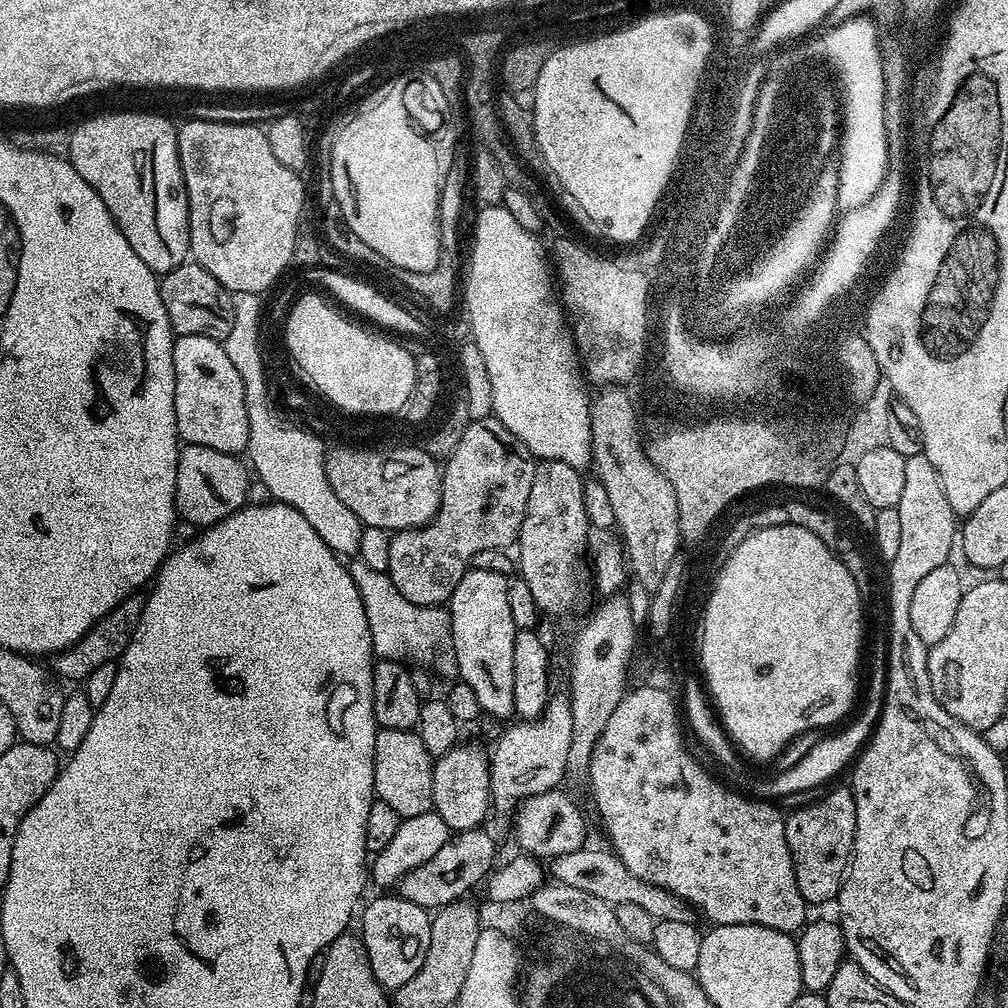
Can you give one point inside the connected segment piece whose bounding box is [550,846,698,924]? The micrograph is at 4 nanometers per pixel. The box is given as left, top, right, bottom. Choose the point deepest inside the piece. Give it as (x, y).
(597, 870)

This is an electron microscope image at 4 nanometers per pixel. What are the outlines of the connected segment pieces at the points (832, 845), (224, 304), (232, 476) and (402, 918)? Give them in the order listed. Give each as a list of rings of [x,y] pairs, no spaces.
[[[847,787],[824,792],[812,804],[791,809],[787,813],[784,829],[786,846],[790,846],[792,869],[798,882],[798,890],[809,906],[835,901],[840,887],[848,875],[852,859],[852,847],[856,837],[856,803]]]
[[[185,262],[163,273],[160,293],[176,336],[205,336],[223,342],[230,334],[230,326],[234,322],[232,293],[201,264]]]
[[[184,444],[179,453],[176,467],[176,511],[181,521],[189,520],[199,526],[211,526],[245,507],[249,499],[250,472],[243,463],[240,465],[236,461],[239,459],[233,453],[210,450],[210,446],[197,444]]]
[[[380,894],[377,900],[366,904],[358,916],[358,935],[366,946],[370,970],[374,970],[374,978],[378,978],[378,982],[386,990],[405,986],[421,969],[422,962],[426,959],[432,922],[429,909],[414,906],[414,902],[402,898],[399,894]]]

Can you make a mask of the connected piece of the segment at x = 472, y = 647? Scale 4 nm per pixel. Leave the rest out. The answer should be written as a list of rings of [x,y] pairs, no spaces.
[[[472,568],[464,573],[452,599],[446,605],[448,616],[452,619],[452,649],[456,655],[456,672],[459,679],[466,686],[470,686],[470,690],[474,690],[481,713],[489,712],[500,720],[511,717],[514,713],[514,638],[518,629],[510,610],[509,581],[508,576]]]

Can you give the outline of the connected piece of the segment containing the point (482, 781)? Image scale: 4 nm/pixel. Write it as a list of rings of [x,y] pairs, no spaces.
[[[457,742],[432,766],[432,806],[453,833],[481,827],[483,820],[490,816],[492,802],[489,753],[476,744],[464,743]]]

